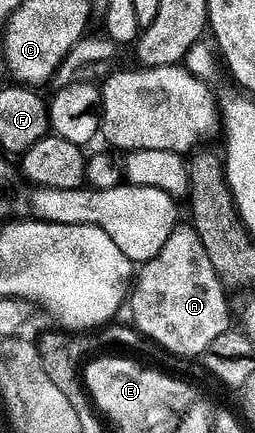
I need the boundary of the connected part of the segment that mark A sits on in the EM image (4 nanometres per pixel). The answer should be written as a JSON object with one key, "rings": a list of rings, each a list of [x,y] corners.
{"rings":[[[189,223],[178,224],[177,228],[173,230],[172,235],[167,239],[167,243],[163,243],[163,247],[157,255],[152,257],[150,261],[144,262],[140,266],[141,274],[137,277],[137,282],[133,285],[133,294],[129,297],[129,313],[133,316],[131,319],[131,325],[146,341],[157,346],[158,349],[164,349],[166,354],[174,357],[183,357],[186,359],[200,359],[205,356],[214,348],[213,345],[217,340],[224,338],[230,331],[225,327],[225,315],[231,311],[228,300],[222,300],[221,297],[226,293],[221,279],[218,277],[218,273],[215,267],[212,266],[211,258],[207,255],[207,250],[203,247],[203,239],[196,233],[194,226]]]}

